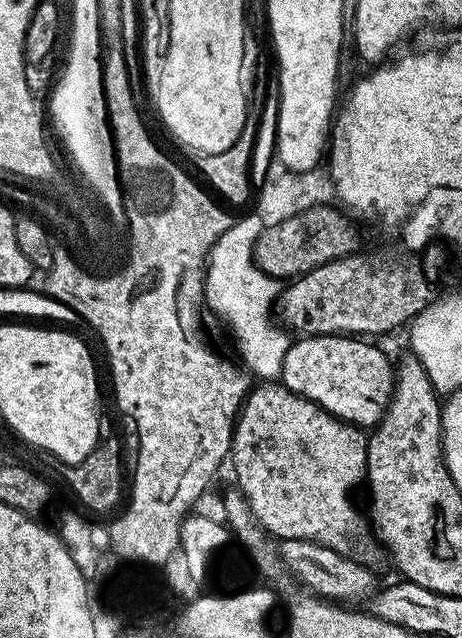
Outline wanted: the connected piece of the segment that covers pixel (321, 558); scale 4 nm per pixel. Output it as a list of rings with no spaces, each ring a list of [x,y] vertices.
[[[301,539],[280,540],[278,547],[284,570],[290,573],[300,586],[306,587],[320,599],[326,599],[331,603],[366,602],[377,592],[374,568],[362,565],[359,561],[341,555],[329,547]]]

